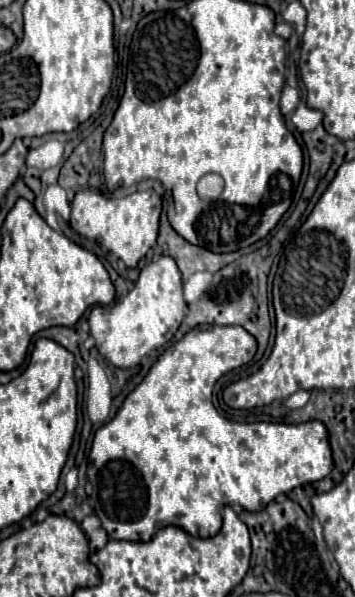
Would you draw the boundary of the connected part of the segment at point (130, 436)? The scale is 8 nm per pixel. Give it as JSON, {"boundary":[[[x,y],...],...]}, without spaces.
{"boundary":[[[210,325],[206,327],[194,327],[190,329],[180,341],[176,341],[174,345],[170,345],[158,359],[156,363],[150,367],[148,375],[142,379],[140,385],[136,385],[134,391],[130,391],[122,403],[122,407],[118,409],[118,413],[114,415],[112,421],[104,423],[96,433],[94,433],[94,441],[90,447],[90,455],[88,455],[88,481],[94,489],[94,513],[100,519],[100,523],[104,525],[106,533],[110,539],[126,539],[126,541],[150,541],[154,537],[154,533],[158,533],[162,527],[168,525],[176,525],[182,527],[184,531],[188,531],[194,537],[212,537],[214,533],[220,531],[220,519],[222,519],[222,507],[224,505],[234,505],[238,503],[240,507],[248,509],[248,511],[258,511],[262,507],[266,507],[278,493],[290,493],[294,487],[300,487],[304,483],[312,483],[312,481],[320,481],[324,479],[330,471],[332,471],[332,451],[330,451],[330,443],[328,443],[328,431],[324,427],[324,423],[320,421],[306,421],[306,423],[296,423],[296,425],[284,425],[284,423],[232,423],[224,417],[218,415],[218,411],[212,405],[212,387],[216,383],[216,379],[220,379],[224,373],[246,365],[256,353],[256,339],[242,327],[238,325],[228,325],[228,327],[220,327],[220,325]]]}

